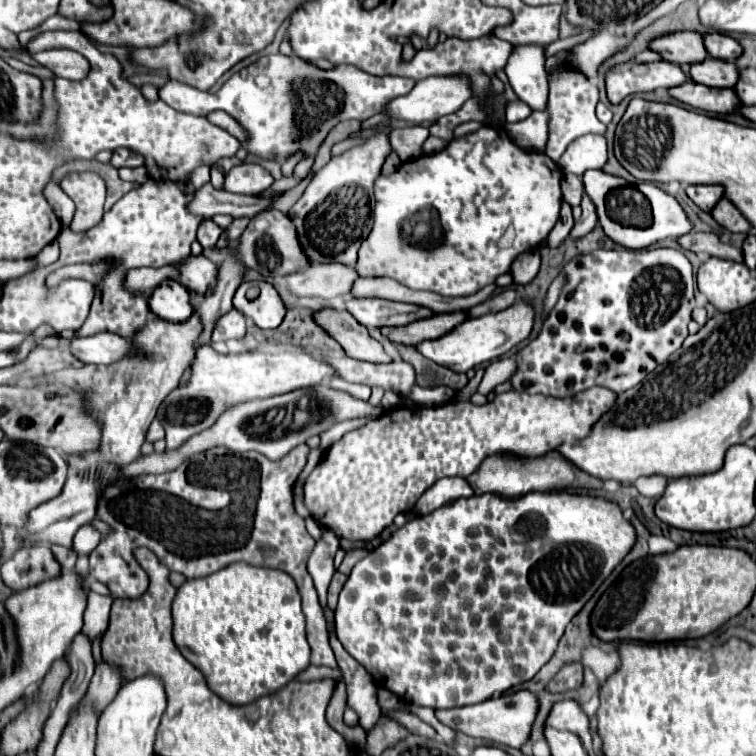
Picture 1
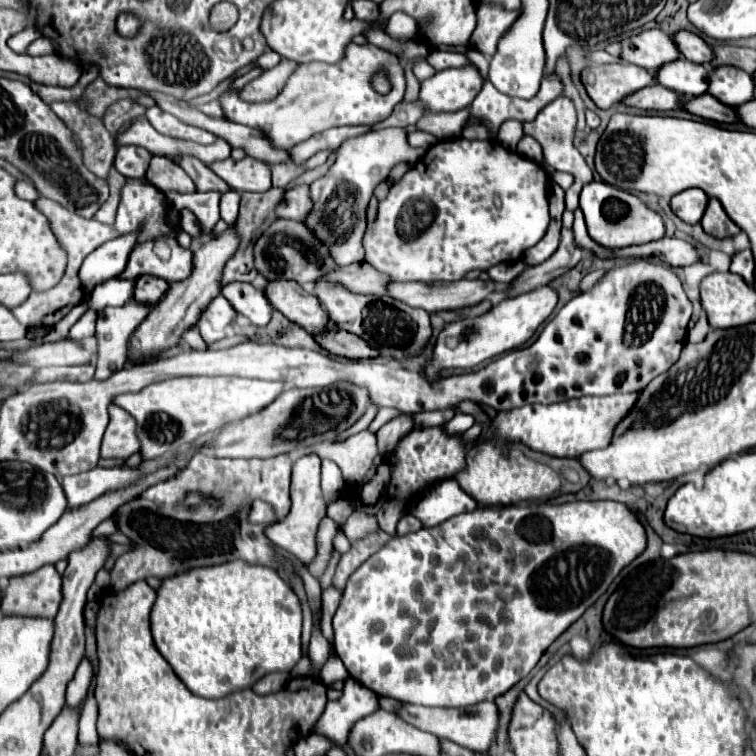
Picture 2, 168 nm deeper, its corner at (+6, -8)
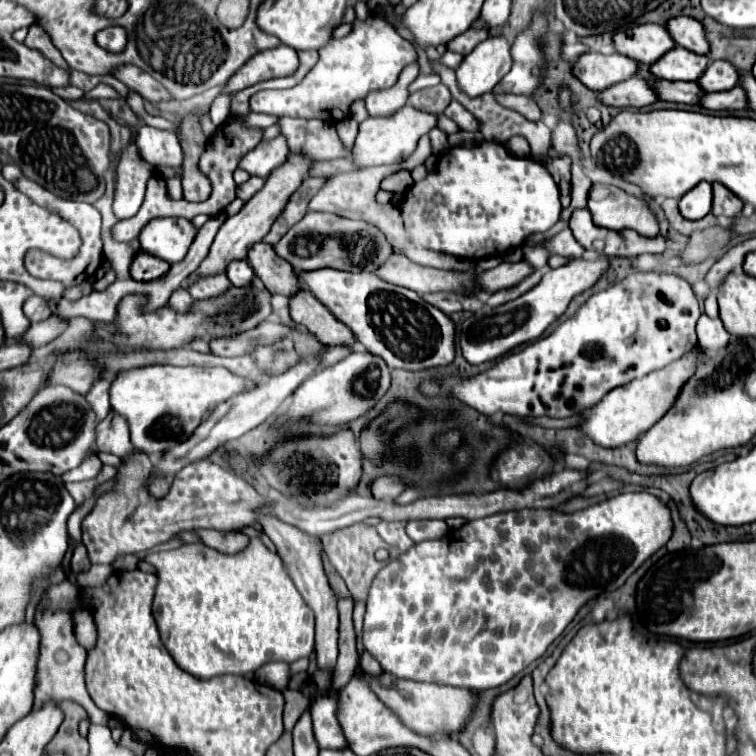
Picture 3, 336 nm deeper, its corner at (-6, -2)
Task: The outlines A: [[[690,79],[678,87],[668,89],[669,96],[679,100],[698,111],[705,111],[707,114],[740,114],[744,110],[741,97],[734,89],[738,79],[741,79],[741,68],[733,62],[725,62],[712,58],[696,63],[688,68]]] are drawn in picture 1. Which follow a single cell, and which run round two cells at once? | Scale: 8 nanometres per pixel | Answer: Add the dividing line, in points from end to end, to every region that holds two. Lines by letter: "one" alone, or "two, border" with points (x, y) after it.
A: two, border (690, 79), (712, 87), (732, 89)

